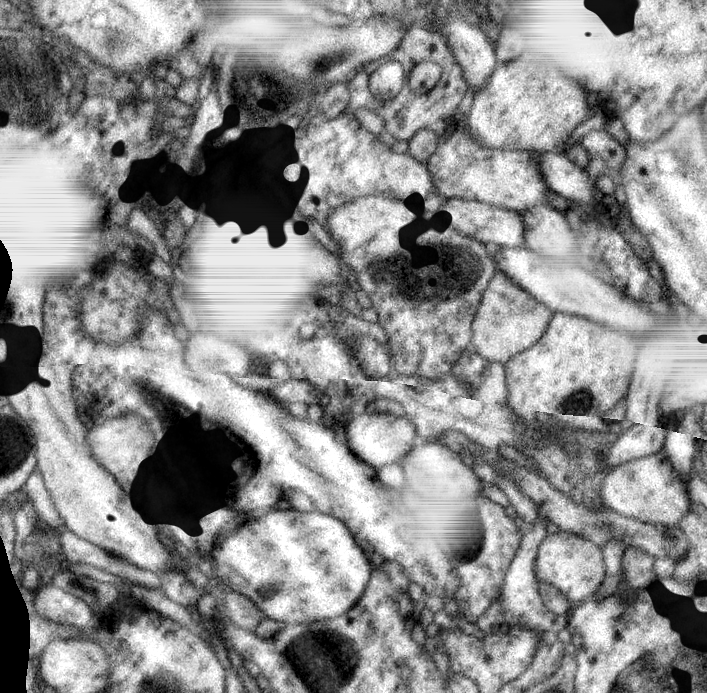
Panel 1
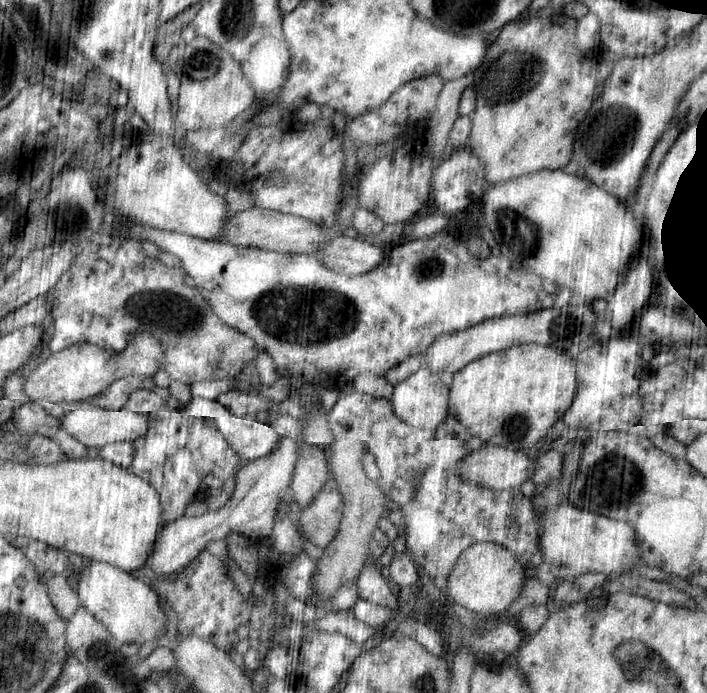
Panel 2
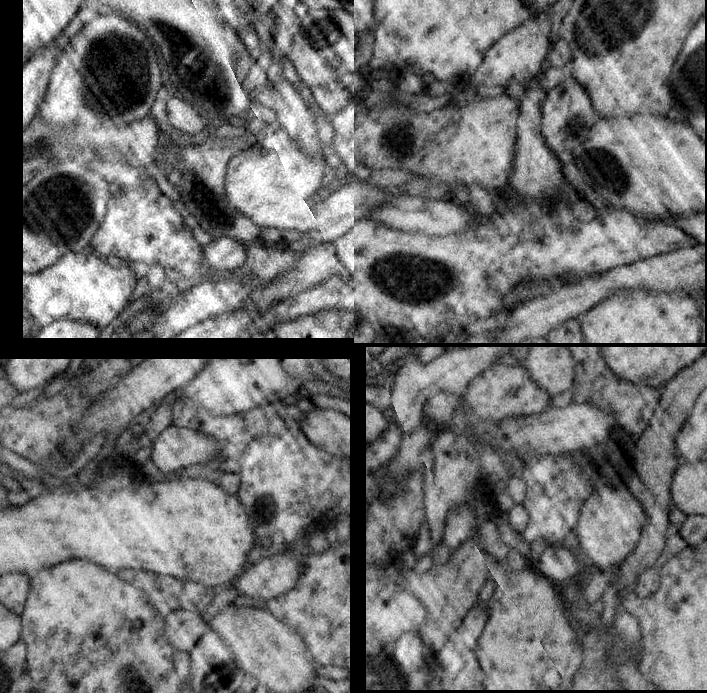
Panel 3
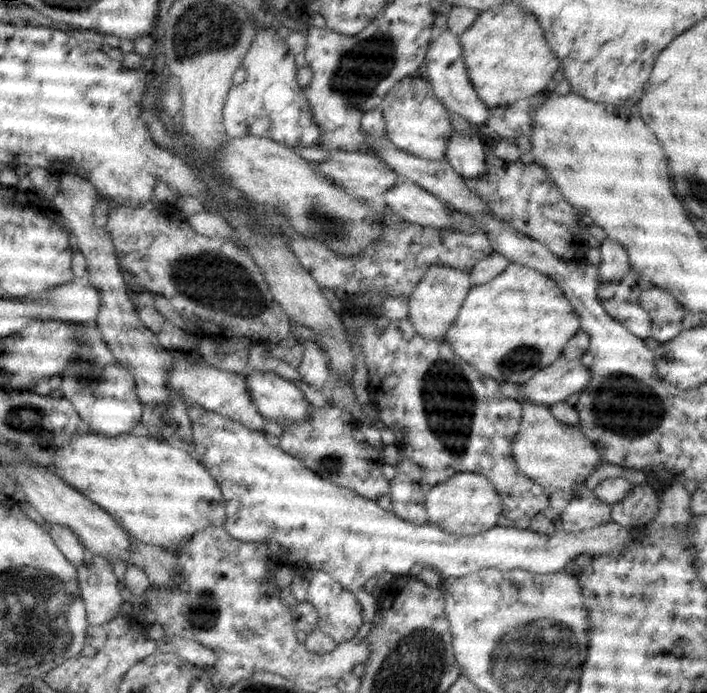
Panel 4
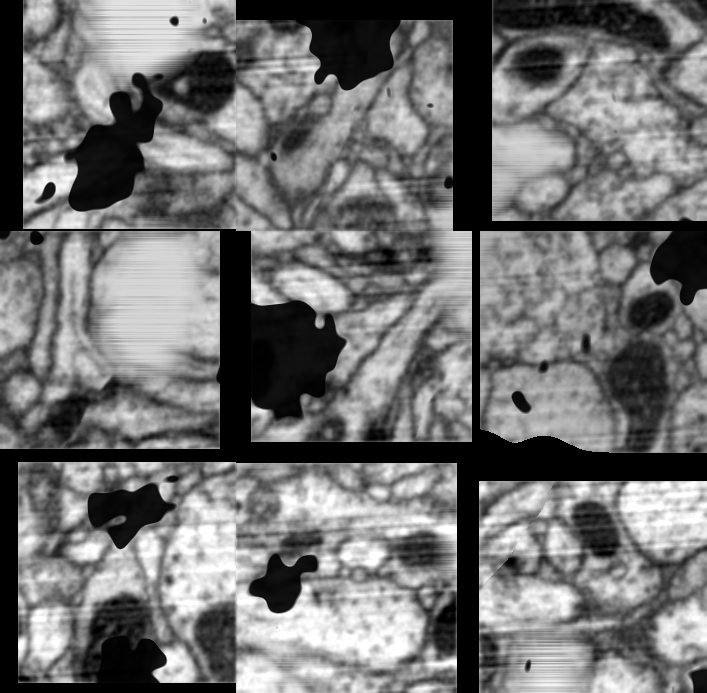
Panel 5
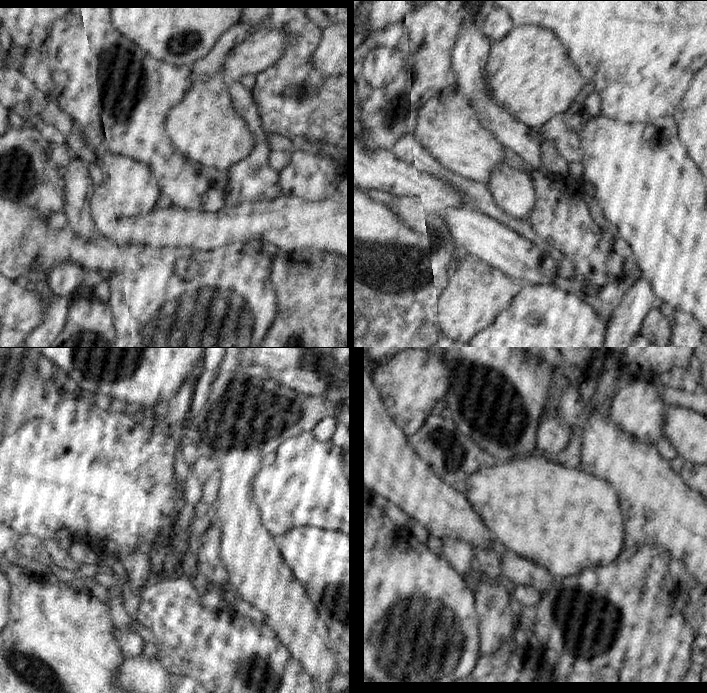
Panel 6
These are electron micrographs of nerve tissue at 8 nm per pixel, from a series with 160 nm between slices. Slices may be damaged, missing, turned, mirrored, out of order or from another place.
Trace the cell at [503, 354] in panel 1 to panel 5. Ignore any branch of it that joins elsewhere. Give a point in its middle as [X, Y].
[561, 549]

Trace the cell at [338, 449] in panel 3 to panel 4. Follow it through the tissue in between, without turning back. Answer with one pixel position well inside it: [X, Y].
[277, 399]

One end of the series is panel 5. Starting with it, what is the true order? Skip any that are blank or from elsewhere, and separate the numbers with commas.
5, 3, 2, 4, 6, 1

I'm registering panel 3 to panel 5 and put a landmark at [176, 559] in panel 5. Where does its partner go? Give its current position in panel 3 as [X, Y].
[661, 635]

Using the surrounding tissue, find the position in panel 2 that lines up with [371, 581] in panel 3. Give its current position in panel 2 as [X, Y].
[238, 582]

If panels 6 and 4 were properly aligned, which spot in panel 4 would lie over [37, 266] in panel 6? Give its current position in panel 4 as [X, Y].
[366, 565]

